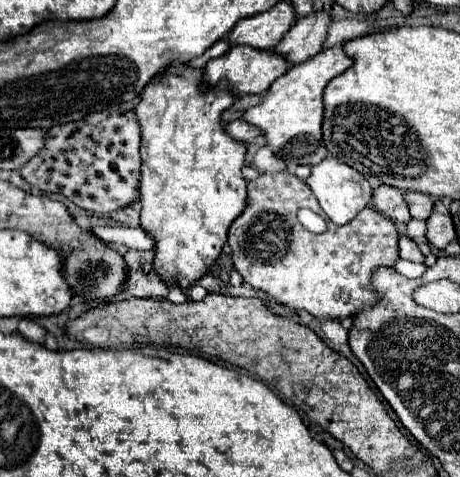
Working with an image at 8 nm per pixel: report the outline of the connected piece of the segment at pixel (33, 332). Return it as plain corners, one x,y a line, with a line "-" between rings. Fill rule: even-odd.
22,319
22,321
20,321
18,333
20,333
24,339
28,339
28,341
32,341
32,343
38,343
38,345
42,345
42,343
44,343
44,337
46,337
46,331
44,331
38,323
34,323
34,321
30,321
30,319

